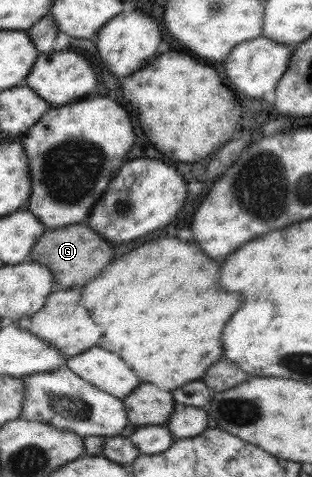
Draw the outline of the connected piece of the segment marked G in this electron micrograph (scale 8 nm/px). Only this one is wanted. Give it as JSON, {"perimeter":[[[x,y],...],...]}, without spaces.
{"perimeter":[[[78,222],[61,228],[46,229],[29,250],[27,260],[46,266],[52,280],[57,283],[57,290],[65,290],[69,286],[83,286],[87,278],[93,278],[111,262],[111,246],[91,231],[85,223]]]}

